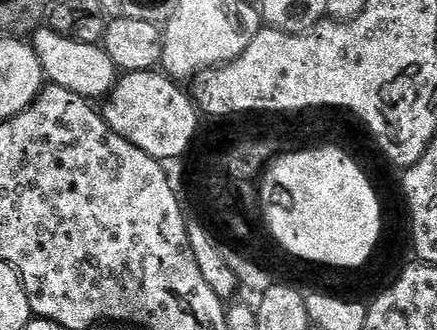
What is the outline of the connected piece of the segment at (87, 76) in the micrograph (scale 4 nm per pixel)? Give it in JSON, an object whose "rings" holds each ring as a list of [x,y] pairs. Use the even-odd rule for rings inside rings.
{"rings":[[[49,27],[34,30],[32,48],[42,68],[42,76],[49,84],[59,85],[87,99],[105,98],[120,76],[120,70],[114,66],[112,59],[108,59],[101,44],[80,43]]]}

